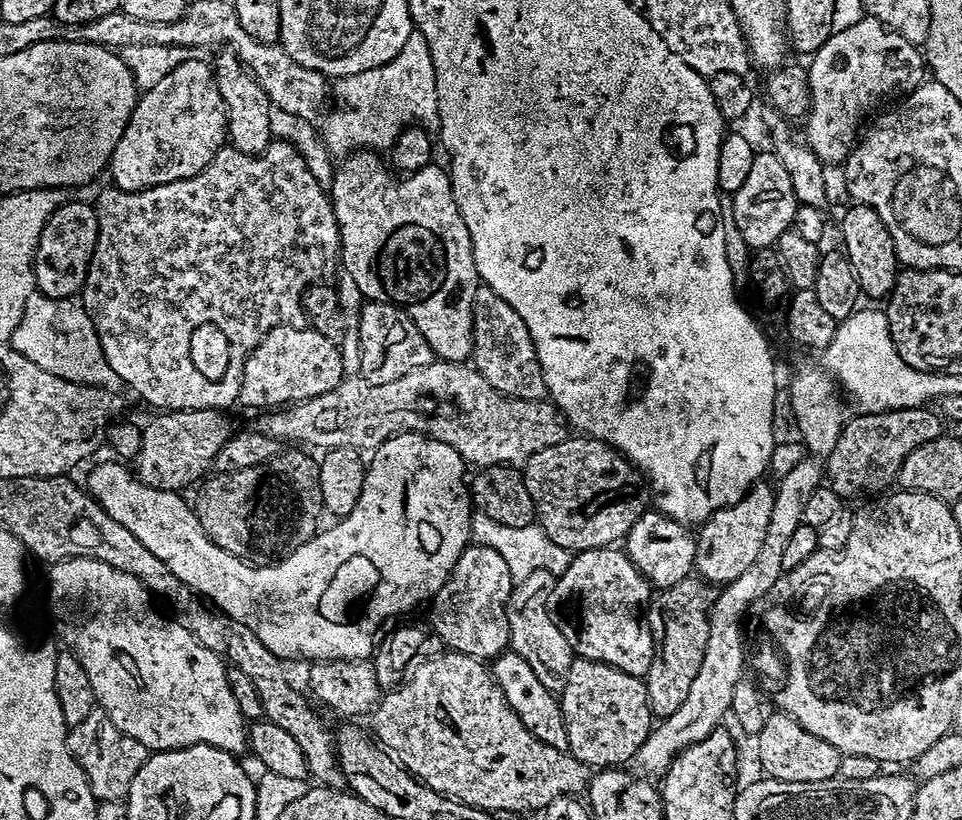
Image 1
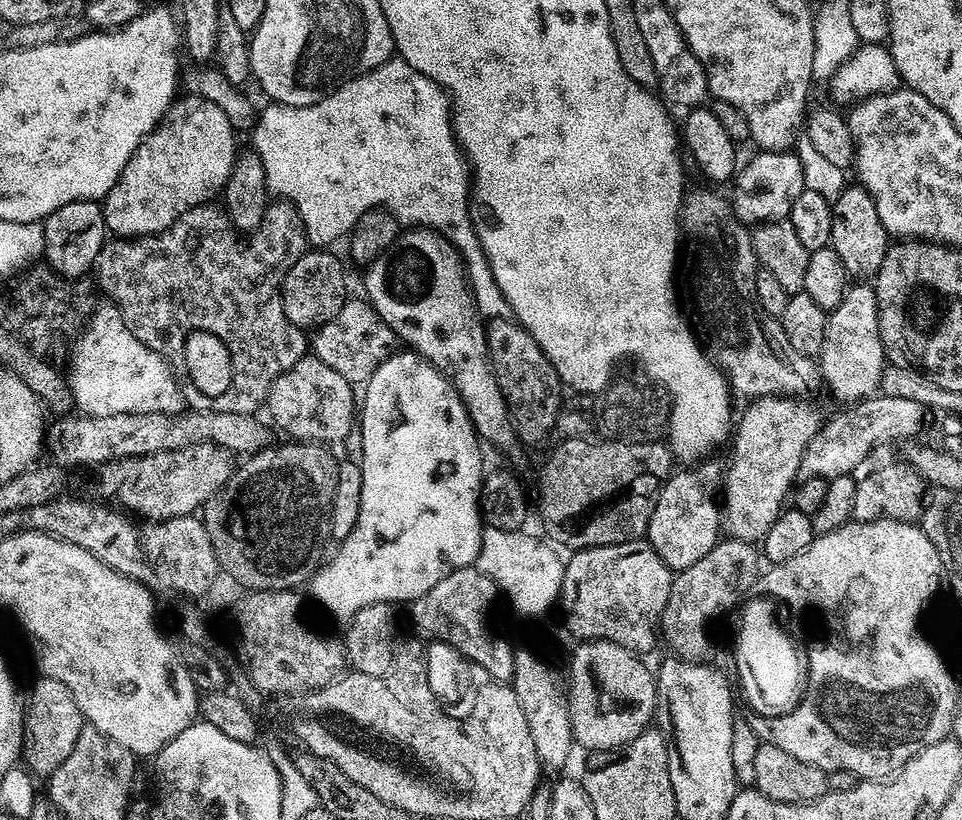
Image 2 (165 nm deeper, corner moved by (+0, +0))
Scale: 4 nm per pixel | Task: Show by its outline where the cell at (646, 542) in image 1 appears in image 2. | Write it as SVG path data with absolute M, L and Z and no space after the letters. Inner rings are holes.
M679 471L669 475L668 479L664 481L646 516L647 543L652 545L652 549L654 549L660 561L663 562L667 568L673 570L694 566L694 562L698 562L698 558L703 558L705 554L710 554L710 550L718 543L718 535L722 524L717 501L715 504L715 502L708 497L707 490L704 489L690 473L678 472Z

